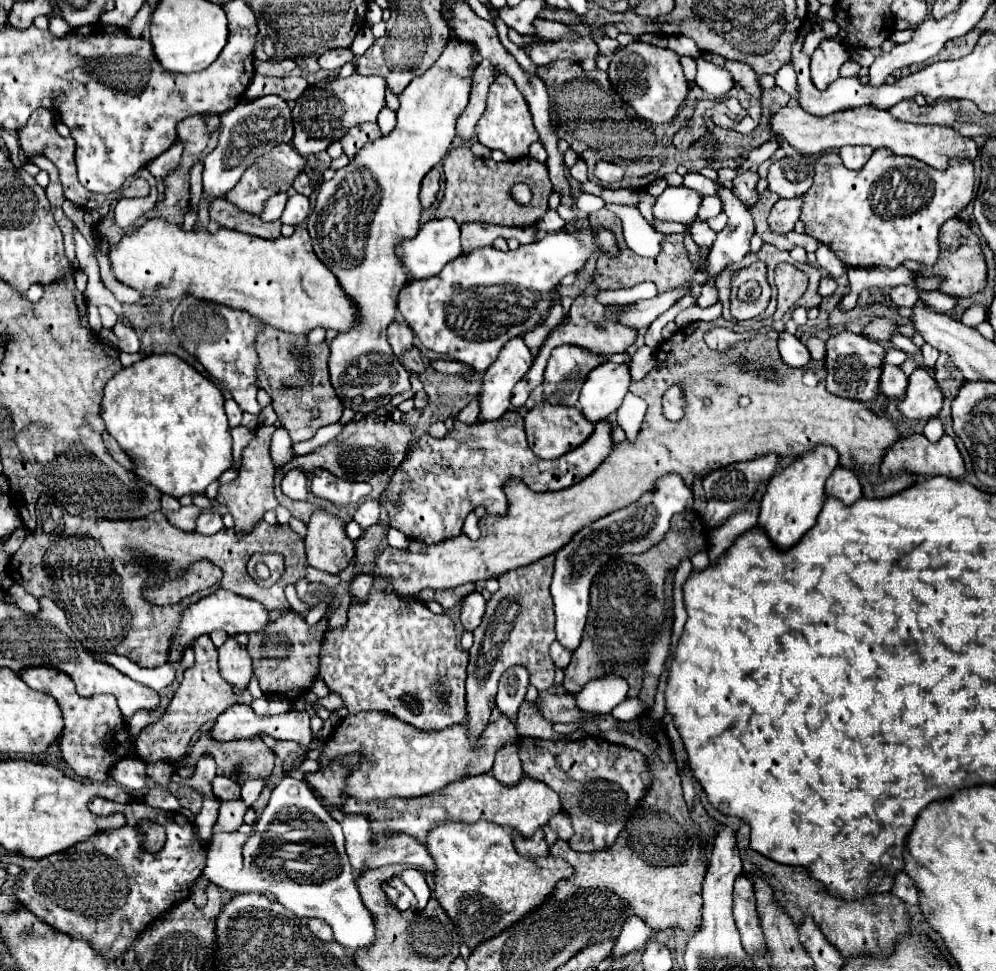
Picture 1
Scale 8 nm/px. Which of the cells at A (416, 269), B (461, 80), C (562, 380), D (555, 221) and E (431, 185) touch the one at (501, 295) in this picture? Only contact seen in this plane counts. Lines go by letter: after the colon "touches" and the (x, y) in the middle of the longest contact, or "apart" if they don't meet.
A: touches (440, 270)
B: touches (398, 294)
C: apart
D: touches (556, 231)
E: apart

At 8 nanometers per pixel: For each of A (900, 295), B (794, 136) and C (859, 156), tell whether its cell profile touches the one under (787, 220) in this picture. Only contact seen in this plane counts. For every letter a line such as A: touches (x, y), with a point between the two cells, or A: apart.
A: apart
B: apart
C: apart

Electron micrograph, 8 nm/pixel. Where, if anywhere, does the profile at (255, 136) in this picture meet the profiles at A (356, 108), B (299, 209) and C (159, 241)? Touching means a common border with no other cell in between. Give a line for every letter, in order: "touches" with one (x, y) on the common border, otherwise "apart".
A: touches (292, 125)
B: apart
C: apart

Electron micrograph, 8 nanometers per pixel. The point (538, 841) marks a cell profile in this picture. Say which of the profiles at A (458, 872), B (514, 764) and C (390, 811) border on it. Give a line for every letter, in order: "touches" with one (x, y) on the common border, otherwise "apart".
A: touches (523, 853)
B: apart
C: touches (525, 835)

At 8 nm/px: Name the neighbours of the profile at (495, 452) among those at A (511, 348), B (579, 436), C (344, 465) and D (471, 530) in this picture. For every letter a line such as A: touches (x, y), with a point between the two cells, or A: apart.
A: touches (494, 419)
B: touches (554, 458)
C: touches (390, 478)
D: touches (464, 520)

